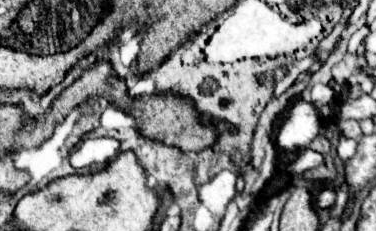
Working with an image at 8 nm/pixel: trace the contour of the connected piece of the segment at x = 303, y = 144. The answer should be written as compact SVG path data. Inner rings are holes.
M301 98L291 108L277 132L279 152L301 152L307 150L313 138L319 134L319 116L313 102Z

